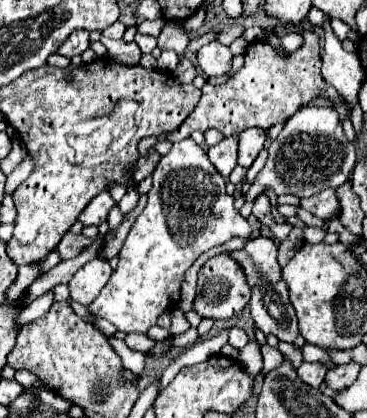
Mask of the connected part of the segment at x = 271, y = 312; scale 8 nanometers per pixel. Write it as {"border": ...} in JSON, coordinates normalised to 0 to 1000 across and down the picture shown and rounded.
{"border":[[[678,567],[662,596],[640,596],[624,600],[624,610],[662,639],[673,677],[684,687],[684,720],[678,720],[678,739],[684,739],[684,758],[695,768],[695,778],[722,797],[744,797],[755,801],[766,816],[787,816],[804,821],[815,830],[826,830],[831,811],[820,806],[815,787],[809,787],[809,758],[804,744],[787,725],[787,701],[782,701],[782,682],[766,667],[766,639],[755,629],[755,586],[738,567]]]}

